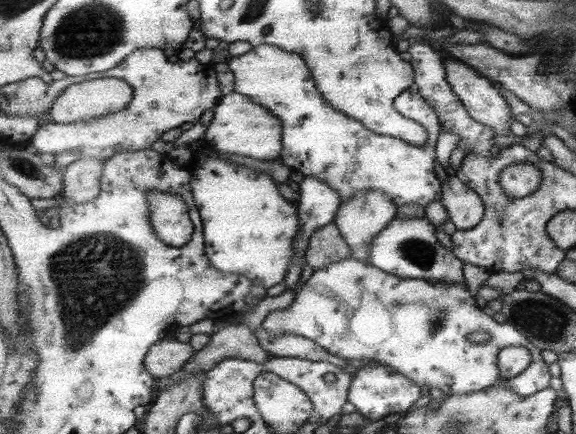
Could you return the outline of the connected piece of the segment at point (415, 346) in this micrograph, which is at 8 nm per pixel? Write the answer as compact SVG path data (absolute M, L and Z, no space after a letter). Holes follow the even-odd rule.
M346 258L330 263L322 269L313 270L309 278L297 289L292 306L286 310L274 311L261 319L261 326L274 337L280 333L294 332L294 335L308 337L324 347L328 353L344 359L362 359L379 361L404 374L416 382L420 388L439 388L448 396L476 393L506 385L522 397L534 395L543 389L550 388L550 369L542 359L542 350L527 339L527 335L517 326L500 325L494 317L482 311L481 301L472 297L468 286L454 282L433 282L427 279L406 279L388 273L368 262L356 258ZM474 332L485 332L489 340L481 344L468 341L468 335ZM508 347L526 347L532 354L532 364L527 373L504 382L499 369L499 354Z

